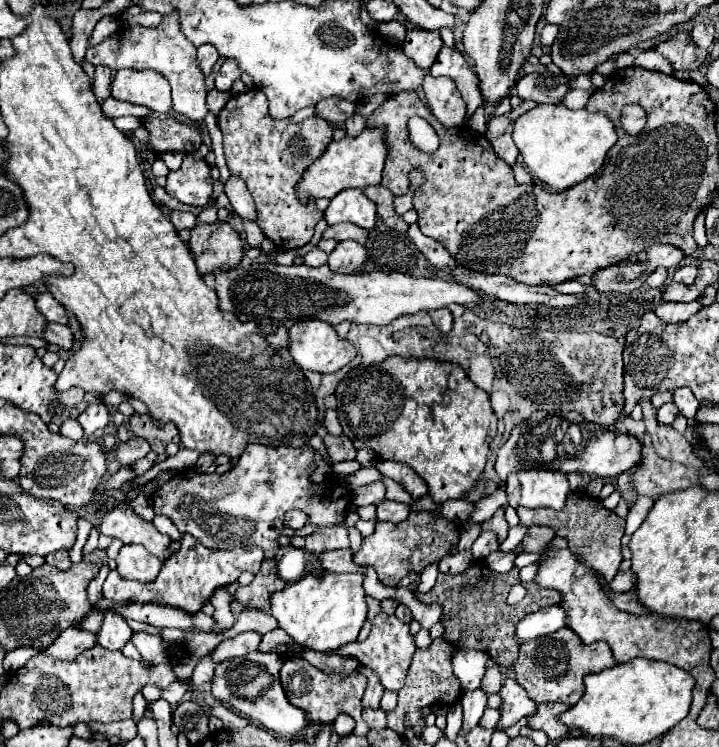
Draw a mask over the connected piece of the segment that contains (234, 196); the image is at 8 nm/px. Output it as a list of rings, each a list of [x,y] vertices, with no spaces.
[[[230,176],[230,180],[224,186],[224,192],[226,192],[226,196],[228,196],[234,212],[242,220],[254,220],[254,222],[258,222],[254,198],[248,194],[248,188],[244,188],[244,182],[240,182],[240,178]]]

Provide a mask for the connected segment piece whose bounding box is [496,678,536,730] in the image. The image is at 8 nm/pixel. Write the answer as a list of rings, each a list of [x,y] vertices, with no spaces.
[[[506,680],[502,690],[500,690],[500,696],[502,696],[502,718],[498,722],[498,730],[502,728],[508,728],[512,724],[516,724],[520,718],[526,718],[528,714],[536,714],[536,702],[532,702],[526,694],[526,690],[516,682],[516,680]]]

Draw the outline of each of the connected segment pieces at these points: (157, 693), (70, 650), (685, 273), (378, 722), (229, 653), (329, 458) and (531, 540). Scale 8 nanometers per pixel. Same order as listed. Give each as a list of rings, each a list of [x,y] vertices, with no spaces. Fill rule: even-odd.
[[[148,684],[144,686],[142,692],[146,700],[146,710],[144,716],[148,718],[152,718],[152,715],[148,712],[148,707],[151,702],[161,698],[162,689],[158,688],[157,686],[154,686],[153,684]]]
[[[72,628],[72,630],[64,630],[56,638],[56,642],[52,642],[46,648],[46,654],[54,656],[54,658],[70,660],[70,658],[76,658],[82,650],[90,650],[90,646],[96,646],[96,634]]]
[[[696,264],[684,266],[684,268],[676,270],[676,274],[674,274],[674,280],[676,282],[684,282],[684,284],[694,284],[696,278],[698,278],[698,266]]]
[[[368,708],[368,710],[364,710],[364,720],[366,720],[366,724],[370,726],[370,728],[376,728],[376,730],[382,730],[384,726],[386,726],[386,712],[382,710],[382,708]]]
[[[258,632],[238,634],[238,636],[234,636],[230,640],[222,640],[218,644],[218,648],[212,652],[212,660],[218,664],[218,662],[230,660],[230,658],[236,658],[236,656],[244,656],[248,652],[258,650],[260,642],[262,642],[262,634],[258,634]]]
[[[346,434],[324,436],[324,446],[326,446],[326,462],[330,466],[344,462],[344,460],[354,460],[354,456],[356,456],[356,448],[352,446],[352,442]]]
[[[530,526],[522,540],[524,552],[542,552],[554,536],[556,536],[554,530],[548,526]]]

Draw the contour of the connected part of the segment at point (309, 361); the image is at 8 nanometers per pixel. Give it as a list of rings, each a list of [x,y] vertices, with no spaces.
[[[306,320],[306,322],[294,324],[290,328],[290,348],[288,348],[288,352],[302,370],[314,370],[314,372],[320,372],[320,374],[336,372],[356,358],[356,348],[348,340],[342,340],[336,334],[334,326],[320,322],[320,320]]]

